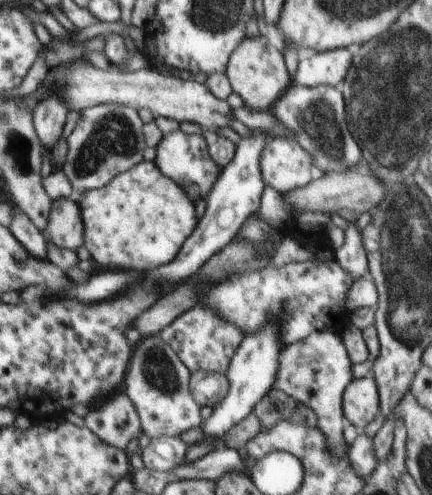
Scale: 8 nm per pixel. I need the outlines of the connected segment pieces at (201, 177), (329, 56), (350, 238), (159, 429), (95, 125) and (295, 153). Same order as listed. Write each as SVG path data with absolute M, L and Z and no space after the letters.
M181 130L163 134L162 140L156 147L154 161L166 178L170 178L178 186L186 188L186 192L188 192L186 196L190 196L190 200L196 200L196 198L207 200L212 186L216 184L216 179L223 169L210 157L205 134L186 134Z
M340 48L314 54L311 58L300 60L293 74L294 85L316 87L324 85L339 86L347 77L352 66L351 48Z
M348 222L346 224L346 228L344 228L344 244L337 248L334 254L336 254L335 261L352 276L354 281L364 278L363 275L369 270L366 250L363 246L360 230L356 228L355 222Z
M150 336L136 346L126 370L122 390L133 402L144 434L152 439L178 437L182 432L200 426L203 421L200 417L201 406L194 401L189 388L191 373L172 347L158 336Z
M120 103L92 106L80 111L80 120L67 138L65 164L61 170L68 176L79 202L88 190L106 186L117 174L144 161L145 148L143 123L136 109Z
M271 136L259 158L263 183L281 195L302 188L317 176L312 156L298 141Z

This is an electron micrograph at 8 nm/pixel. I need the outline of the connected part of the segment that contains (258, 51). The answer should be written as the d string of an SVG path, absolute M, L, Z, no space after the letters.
M246 36L232 52L226 65L226 76L230 80L232 90L244 100L244 104L252 111L270 111L276 99L290 84L290 74L286 68L283 54L272 46L266 36Z

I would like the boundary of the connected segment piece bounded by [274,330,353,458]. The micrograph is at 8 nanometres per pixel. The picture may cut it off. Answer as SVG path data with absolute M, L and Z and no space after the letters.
M334 330L312 332L280 352L280 368L274 380L274 389L288 394L294 400L311 408L317 416L320 432L326 438L326 448L334 456L348 456L348 444L344 440L347 421L343 413L343 394L352 382L352 365L341 333Z

